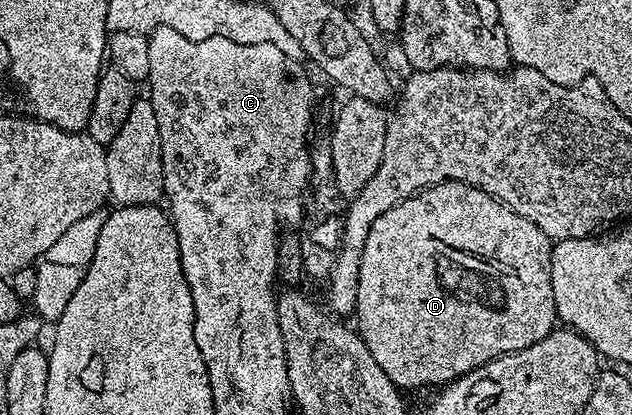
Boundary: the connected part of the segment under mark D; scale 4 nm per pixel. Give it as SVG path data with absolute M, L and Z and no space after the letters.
M445 181L433 185L430 189L423 189L421 193L404 199L399 205L393 205L384 215L372 223L368 231L368 239L364 239L364 251L360 259L358 272L358 308L356 318L356 332L362 342L368 347L372 359L380 363L380 371L392 379L399 390L422 389L425 385L445 386L458 377L487 365L489 361L503 357L505 353L520 351L524 347L532 347L540 339L548 336L556 328L556 314L554 300L552 299L552 267L550 266L550 251L552 242L536 223L524 219L516 211L512 211L503 201L496 200L490 193L465 185L459 181Z

